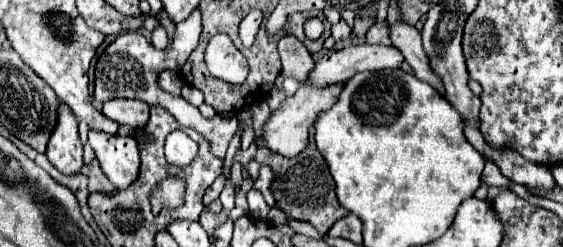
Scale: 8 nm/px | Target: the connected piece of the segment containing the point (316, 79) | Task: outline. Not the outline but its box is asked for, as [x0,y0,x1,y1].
[309,45,405,87]

